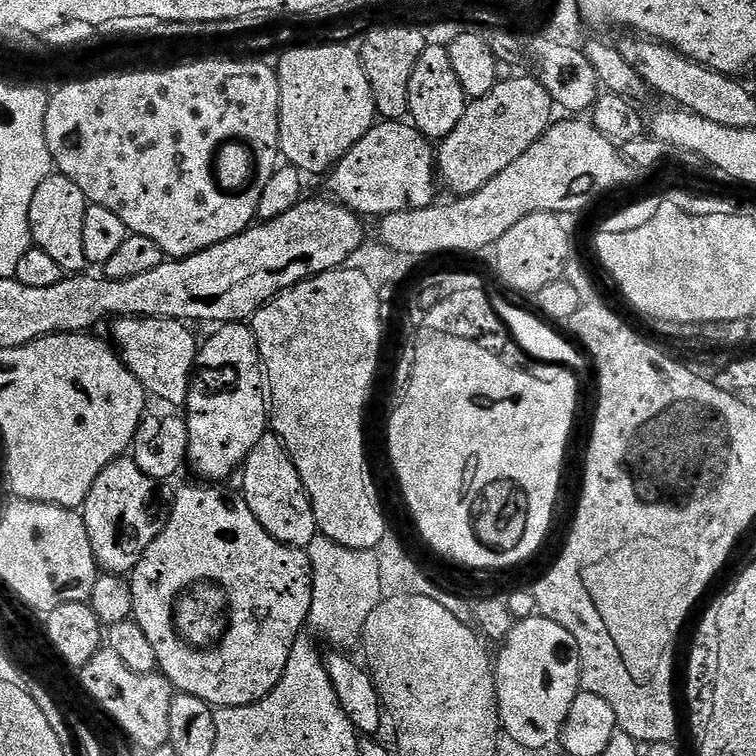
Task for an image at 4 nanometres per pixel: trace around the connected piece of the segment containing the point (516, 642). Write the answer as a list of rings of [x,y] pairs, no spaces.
[[[531,614],[524,621],[516,622],[512,632],[503,640],[500,657],[494,660],[496,673],[496,701],[500,707],[500,722],[503,731],[514,742],[522,746],[539,750],[555,745],[560,738],[560,731],[566,722],[566,714],[570,714],[570,706],[582,689],[580,686],[580,655],[574,642],[574,634],[558,622],[550,622],[539,614]]]

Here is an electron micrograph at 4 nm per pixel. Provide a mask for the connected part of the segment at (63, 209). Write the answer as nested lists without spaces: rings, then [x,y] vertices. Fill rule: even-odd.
[[[53,174],[34,190],[34,202],[30,202],[30,230],[32,243],[41,248],[53,262],[58,262],[66,274],[80,274],[89,267],[86,250],[82,247],[82,222],[86,222],[89,202],[74,186],[70,178]]]

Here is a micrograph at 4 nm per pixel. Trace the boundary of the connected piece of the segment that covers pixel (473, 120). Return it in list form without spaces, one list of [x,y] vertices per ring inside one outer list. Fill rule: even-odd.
[[[517,74],[509,81],[496,81],[494,90],[471,101],[462,114],[462,122],[444,140],[439,141],[436,153],[436,171],[439,179],[452,191],[453,197],[469,196],[490,178],[502,174],[510,162],[522,158],[538,138],[554,122],[554,105],[550,94],[535,75]]]

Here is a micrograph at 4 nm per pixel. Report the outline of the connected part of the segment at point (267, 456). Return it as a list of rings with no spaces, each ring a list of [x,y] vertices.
[[[266,434],[250,450],[244,459],[244,501],[250,506],[254,518],[273,536],[279,544],[288,544],[291,548],[307,549],[308,544],[318,535],[316,519],[310,498],[302,486],[302,478],[284,449],[284,444],[275,434]]]

